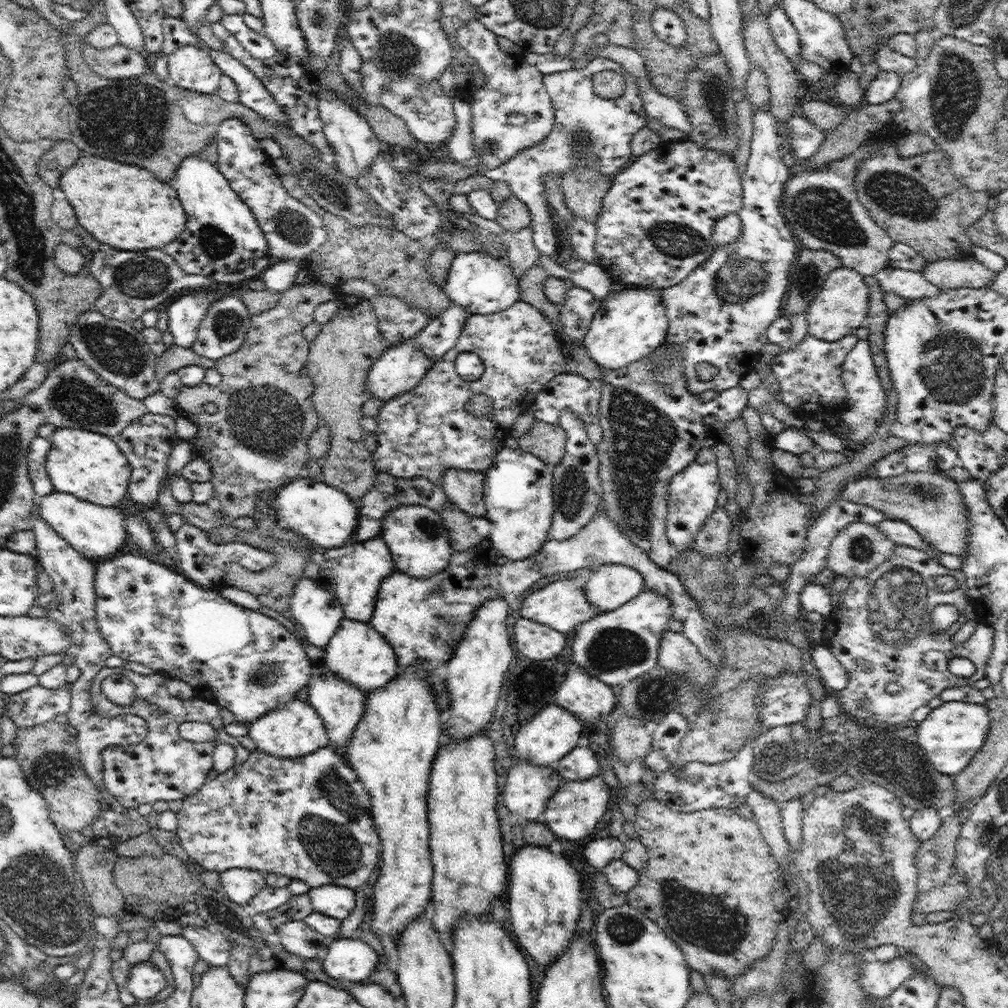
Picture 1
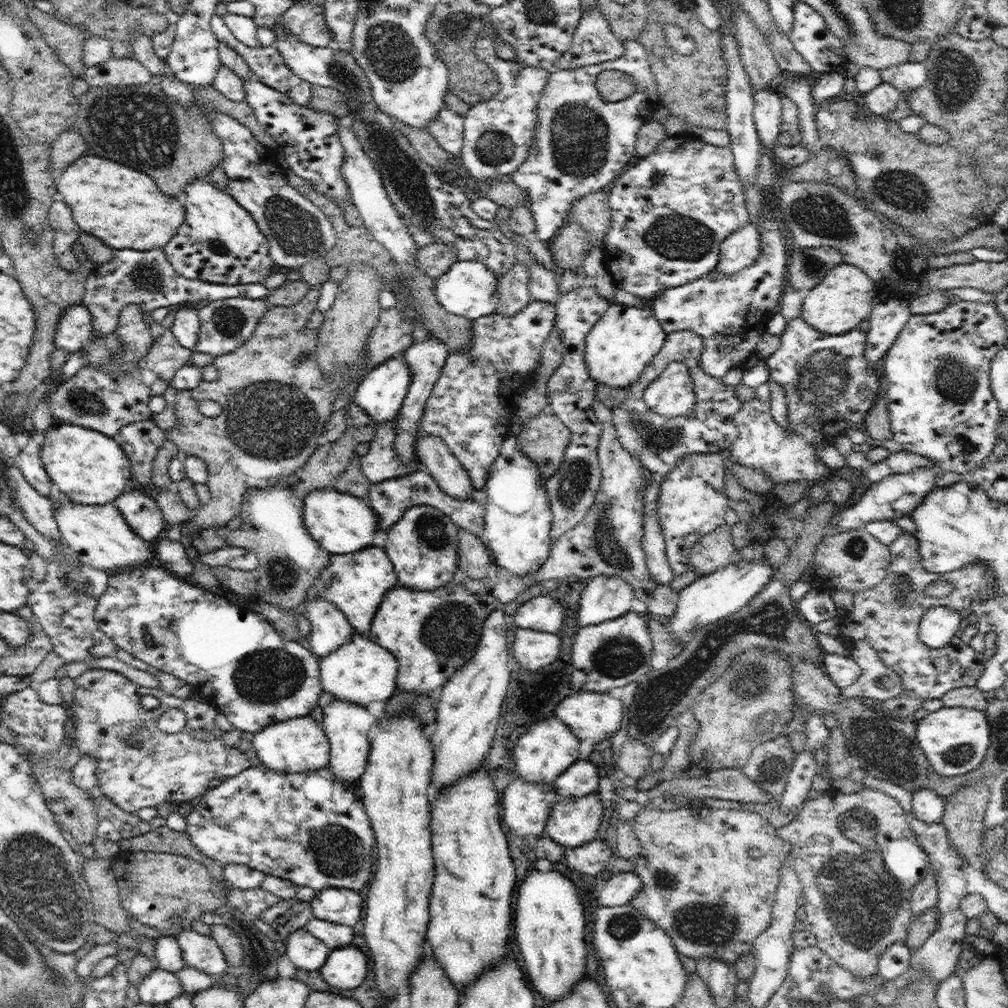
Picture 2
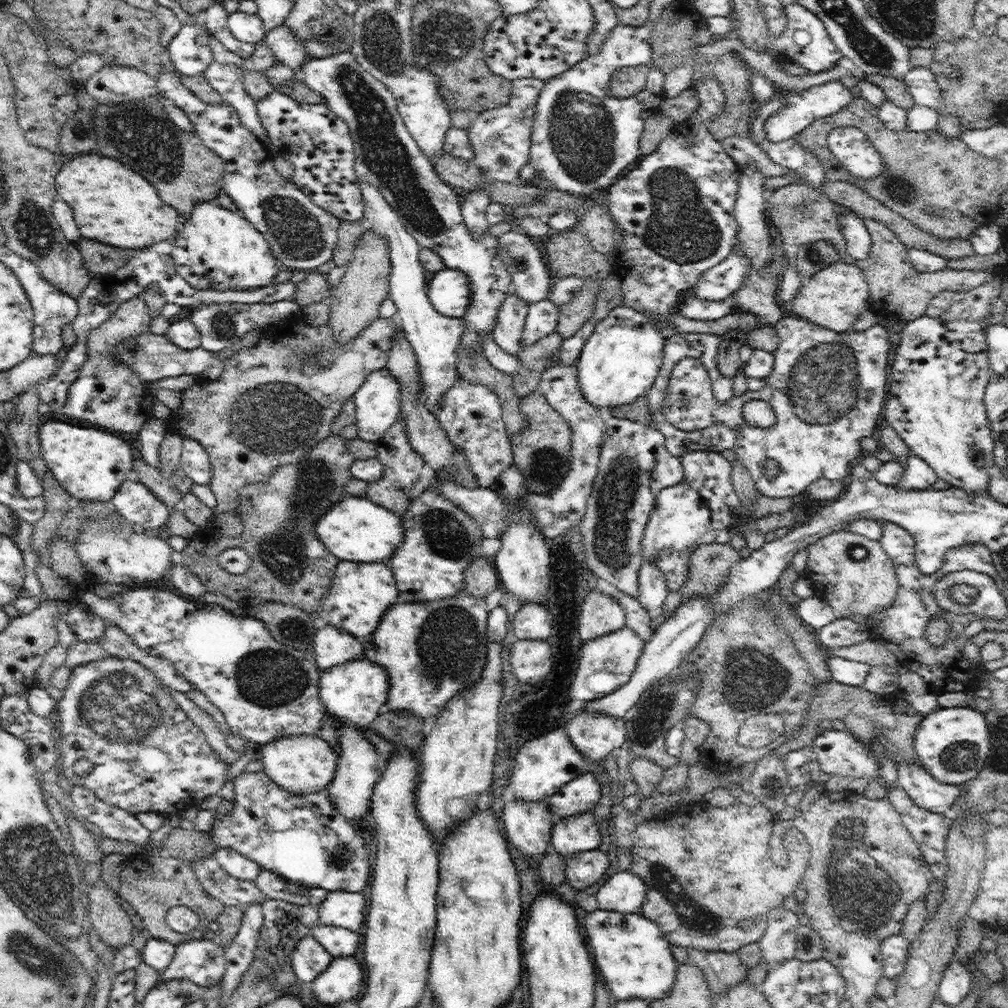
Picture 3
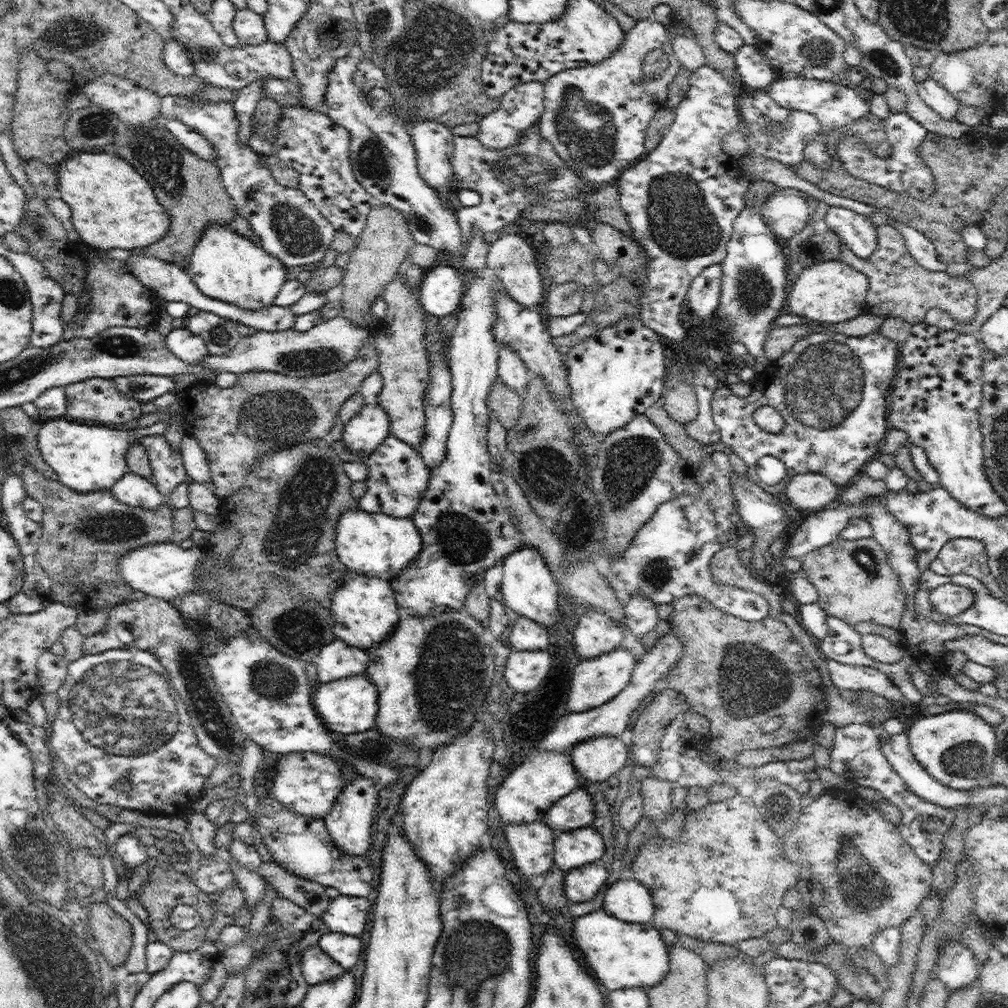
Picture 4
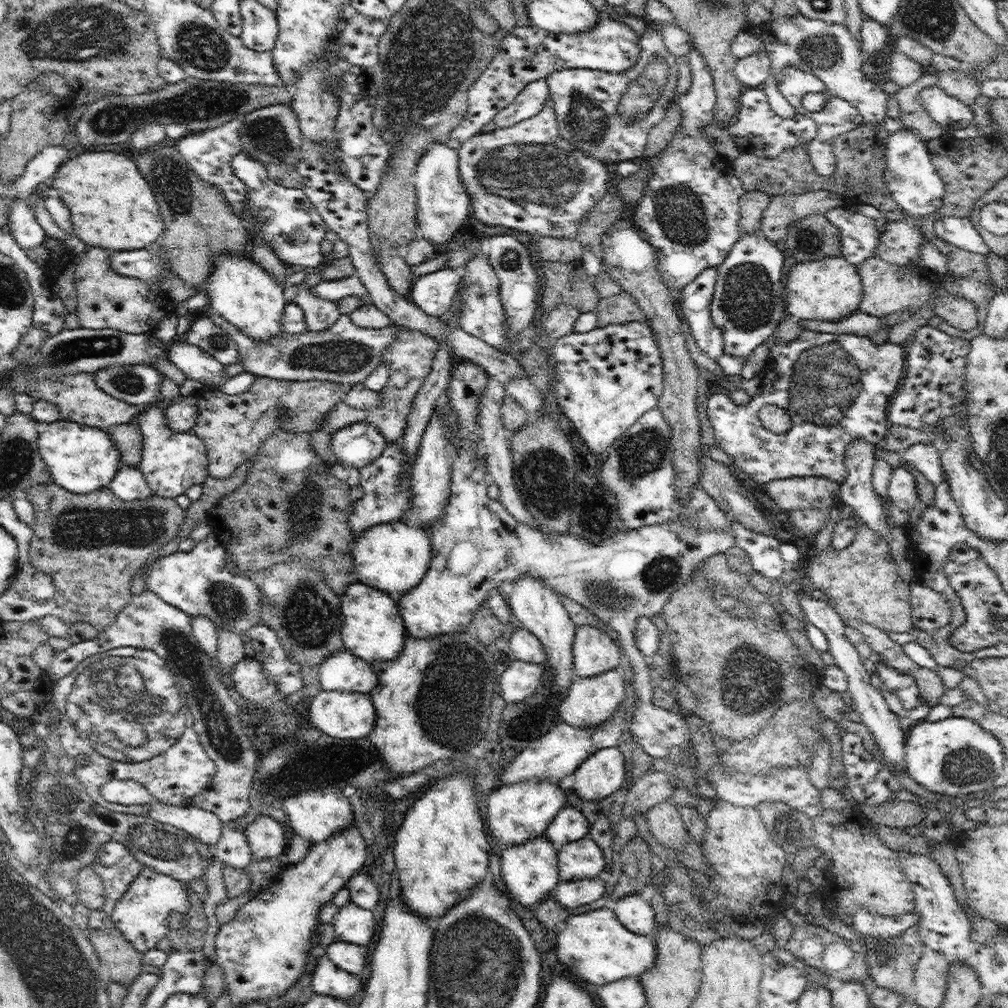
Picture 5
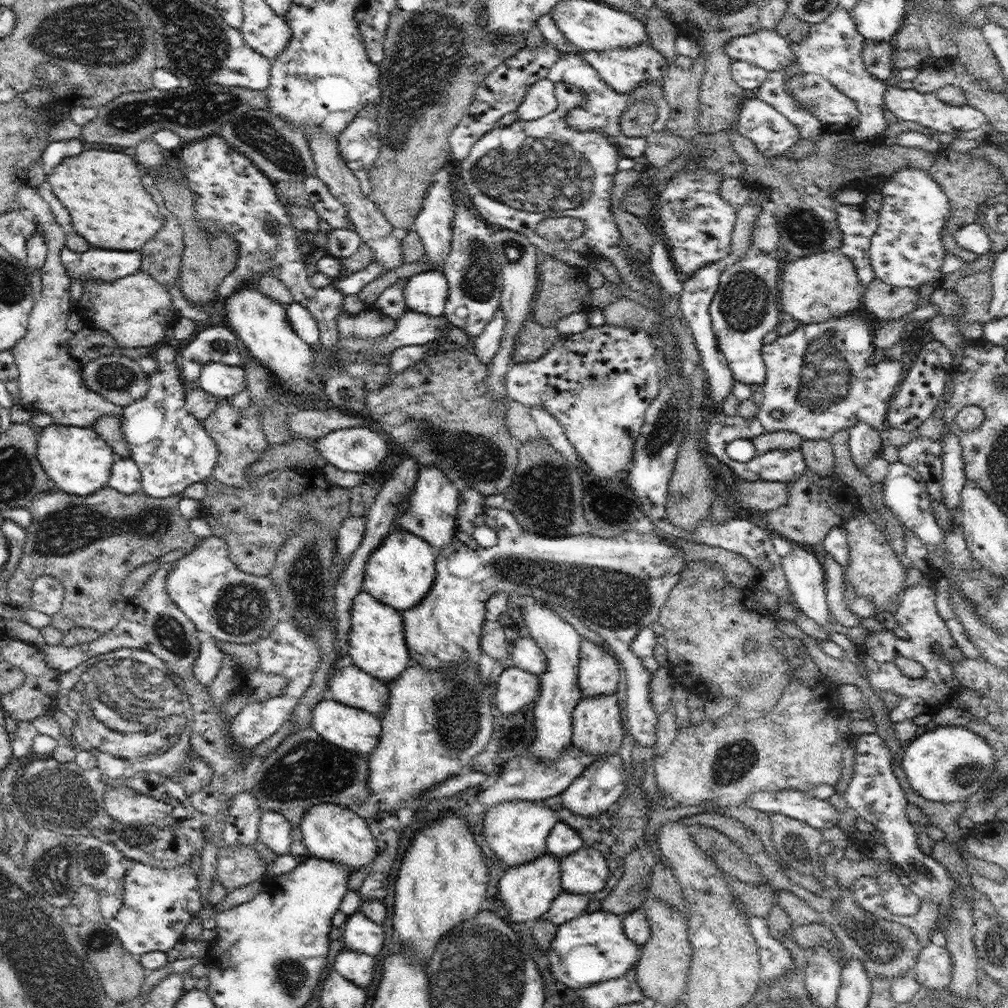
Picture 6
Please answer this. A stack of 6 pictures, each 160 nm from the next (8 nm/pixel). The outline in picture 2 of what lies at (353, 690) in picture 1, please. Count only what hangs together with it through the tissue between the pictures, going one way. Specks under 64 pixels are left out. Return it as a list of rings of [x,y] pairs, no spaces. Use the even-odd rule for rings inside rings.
[[[323,691],[322,695],[318,697],[317,706],[322,709],[324,714],[321,728],[330,743],[330,769],[342,784],[357,788],[359,780],[366,771],[368,753],[371,749],[368,732],[370,732],[371,726],[375,724],[376,719],[367,708],[340,701],[326,691]]]

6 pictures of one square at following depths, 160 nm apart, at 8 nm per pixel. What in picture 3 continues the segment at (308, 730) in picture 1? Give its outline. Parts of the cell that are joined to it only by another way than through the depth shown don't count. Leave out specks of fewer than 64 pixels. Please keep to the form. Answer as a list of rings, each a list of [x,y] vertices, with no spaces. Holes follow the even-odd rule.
[[[286,735],[276,742],[257,747],[254,753],[264,765],[263,772],[276,784],[292,794],[312,794],[318,792],[332,782],[338,755],[321,737],[308,735]]]

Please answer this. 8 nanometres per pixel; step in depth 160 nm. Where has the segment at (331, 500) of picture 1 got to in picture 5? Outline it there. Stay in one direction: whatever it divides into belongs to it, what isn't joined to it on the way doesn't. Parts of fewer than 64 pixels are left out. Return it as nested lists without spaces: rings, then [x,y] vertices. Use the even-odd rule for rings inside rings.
[[[396,520],[371,526],[356,536],[351,545],[359,581],[391,596],[410,592],[424,577],[432,558],[432,543],[425,528],[414,528]]]

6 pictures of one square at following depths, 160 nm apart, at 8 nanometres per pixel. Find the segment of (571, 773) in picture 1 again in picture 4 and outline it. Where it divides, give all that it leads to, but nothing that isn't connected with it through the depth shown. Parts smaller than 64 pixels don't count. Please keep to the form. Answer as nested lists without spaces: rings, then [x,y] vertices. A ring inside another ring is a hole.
[[[577,787],[557,800],[546,813],[545,823],[552,829],[568,832],[591,826],[595,817],[593,797]]]

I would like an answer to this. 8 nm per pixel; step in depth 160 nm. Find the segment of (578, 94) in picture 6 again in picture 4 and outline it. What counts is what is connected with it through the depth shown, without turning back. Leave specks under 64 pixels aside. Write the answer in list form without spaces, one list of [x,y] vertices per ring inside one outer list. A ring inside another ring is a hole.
[[[539,122],[523,130],[515,145],[503,149],[486,148],[474,136],[453,135],[453,139],[453,173],[463,182],[464,188],[475,190],[481,198],[478,206],[472,208],[457,205],[456,216],[466,248],[470,245],[472,231],[482,231],[484,235],[499,232],[505,225],[516,221],[520,213],[532,204],[577,195],[581,197],[589,189],[585,180],[558,156],[555,148],[542,136]]]

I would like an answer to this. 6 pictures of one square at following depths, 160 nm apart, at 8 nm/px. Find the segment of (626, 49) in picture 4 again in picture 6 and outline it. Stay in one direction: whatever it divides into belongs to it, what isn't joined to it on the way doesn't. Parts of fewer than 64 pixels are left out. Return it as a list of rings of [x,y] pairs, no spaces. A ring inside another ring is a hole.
[[[550,16],[540,17],[537,22],[537,26],[540,32],[543,34],[545,40],[550,44],[553,44],[561,54],[563,54],[549,70],[548,78],[556,83],[566,83],[570,85],[576,85],[582,90],[584,96],[587,98],[584,106],[575,106],[571,108],[565,116],[567,125],[574,130],[580,132],[586,132],[590,129],[596,129],[601,133],[604,133],[618,148],[620,156],[622,157],[639,157],[645,154],[647,147],[647,140],[644,136],[629,137],[626,136],[620,128],[621,116],[623,112],[632,105],[635,101],[643,100],[644,98],[651,98],[655,101],[655,105],[658,107],[658,116],[654,122],[654,130],[660,132],[666,127],[666,121],[668,120],[671,106],[669,102],[663,96],[663,83],[661,80],[653,80],[653,82],[647,82],[631,92],[626,94],[620,94],[614,90],[609,84],[606,84],[601,78],[595,68],[592,68],[591,64],[588,64],[580,55],[579,48],[573,45],[568,39],[565,38],[563,32],[557,27],[555,20]]]

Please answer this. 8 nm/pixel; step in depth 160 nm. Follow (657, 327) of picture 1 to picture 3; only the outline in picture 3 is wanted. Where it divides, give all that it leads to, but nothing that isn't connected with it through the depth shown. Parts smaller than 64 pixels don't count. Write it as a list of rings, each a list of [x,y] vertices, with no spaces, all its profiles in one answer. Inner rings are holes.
[[[621,304],[615,306],[606,318],[598,321],[592,334],[586,339],[577,363],[578,382],[582,392],[590,404],[593,404],[606,421],[613,408],[626,406],[641,395],[646,395],[652,388],[659,373],[664,357],[663,349],[666,340],[662,332],[653,324],[645,313],[634,310],[631,306]]]

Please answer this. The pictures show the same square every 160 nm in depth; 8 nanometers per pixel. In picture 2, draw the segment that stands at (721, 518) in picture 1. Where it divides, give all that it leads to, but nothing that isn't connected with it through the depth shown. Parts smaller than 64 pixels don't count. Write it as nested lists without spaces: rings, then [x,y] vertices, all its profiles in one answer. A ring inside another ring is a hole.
[[[723,524],[714,532],[703,536],[691,550],[690,562],[697,578],[723,569],[734,560],[732,527]]]

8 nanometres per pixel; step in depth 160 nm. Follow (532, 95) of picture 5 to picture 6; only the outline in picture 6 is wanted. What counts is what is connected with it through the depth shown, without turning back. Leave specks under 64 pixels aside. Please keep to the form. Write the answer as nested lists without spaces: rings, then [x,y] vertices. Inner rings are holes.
[[[548,77],[535,82],[526,93],[516,112],[525,121],[542,118],[557,107],[555,82]]]

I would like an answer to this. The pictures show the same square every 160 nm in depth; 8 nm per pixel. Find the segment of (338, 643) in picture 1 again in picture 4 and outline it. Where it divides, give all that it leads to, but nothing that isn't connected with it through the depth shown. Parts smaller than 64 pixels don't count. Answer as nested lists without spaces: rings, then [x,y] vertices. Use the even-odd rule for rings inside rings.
[[[367,673],[339,678],[326,684],[317,683],[313,690],[314,707],[318,715],[322,717],[326,727],[337,736],[374,729],[379,708],[378,700],[378,689]]]

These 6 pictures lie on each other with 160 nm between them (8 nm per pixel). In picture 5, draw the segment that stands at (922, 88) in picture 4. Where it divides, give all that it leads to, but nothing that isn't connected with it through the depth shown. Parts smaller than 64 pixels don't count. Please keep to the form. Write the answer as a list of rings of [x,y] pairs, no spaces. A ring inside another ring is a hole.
[[[938,84],[921,90],[920,100],[924,110],[947,131],[966,128],[972,122],[973,110],[958,98],[946,94]]]

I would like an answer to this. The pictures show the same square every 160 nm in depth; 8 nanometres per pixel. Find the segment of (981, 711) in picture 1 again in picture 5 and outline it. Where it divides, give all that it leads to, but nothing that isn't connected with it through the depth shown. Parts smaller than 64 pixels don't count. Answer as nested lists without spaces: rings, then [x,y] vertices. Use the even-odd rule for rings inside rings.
[[[950,716],[946,720],[922,720],[907,730],[906,772],[920,786],[936,794],[980,795],[992,786],[1006,766],[1003,744],[989,731],[968,718]]]

